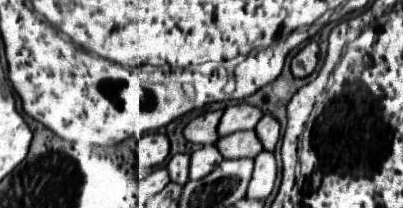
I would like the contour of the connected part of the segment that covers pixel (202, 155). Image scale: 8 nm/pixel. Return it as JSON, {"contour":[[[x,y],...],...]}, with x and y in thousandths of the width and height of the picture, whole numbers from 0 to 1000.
{"contour":[[[514,697],[514,707],[499,707],[499,716],[479,726],[479,736],[474,736],[469,861],[474,861],[474,870],[504,861],[504,851],[519,841],[548,774],[553,774],[553,745],[538,726],[533,697]]]}

